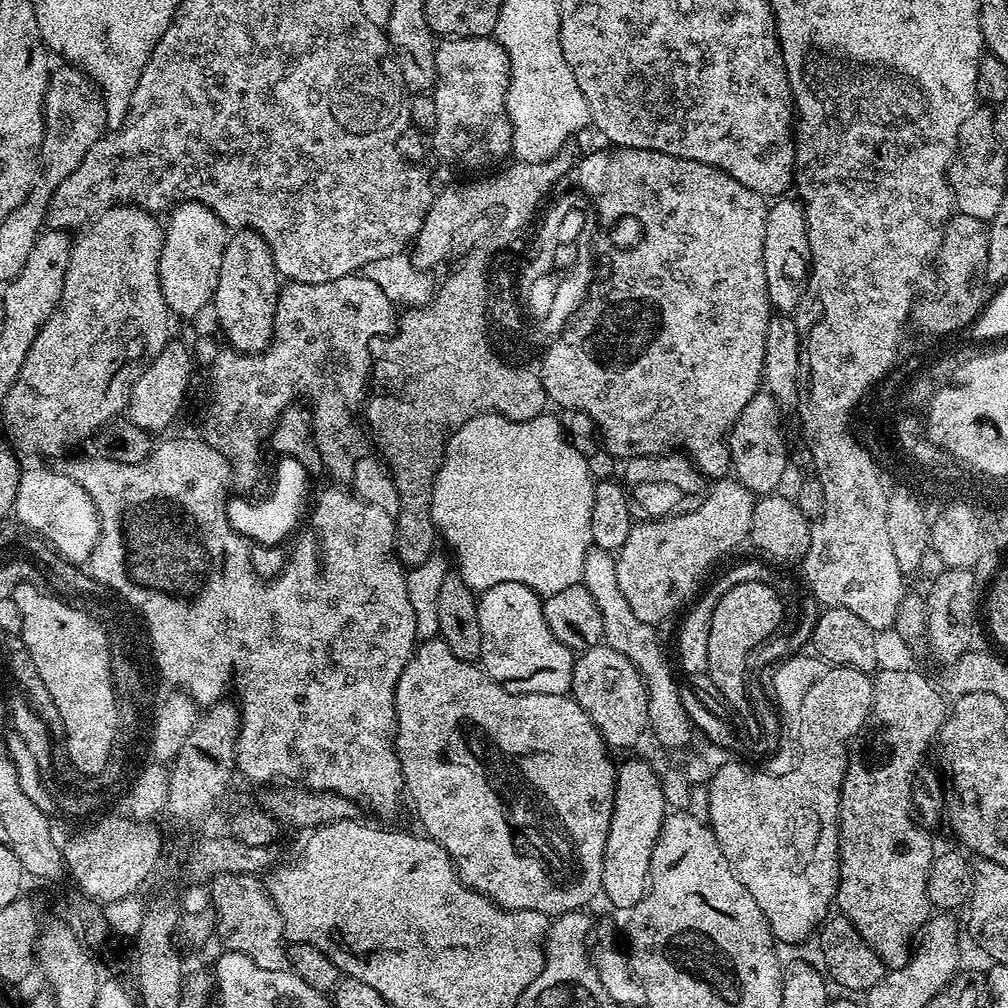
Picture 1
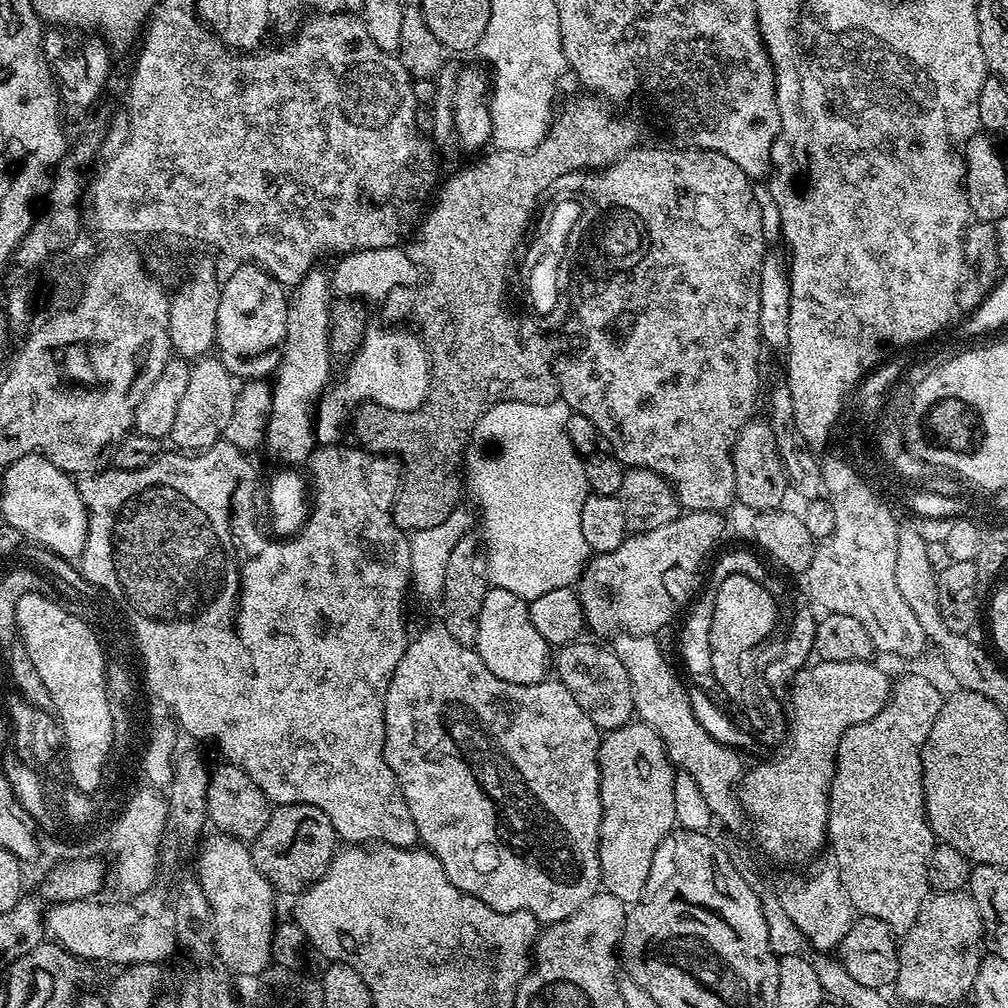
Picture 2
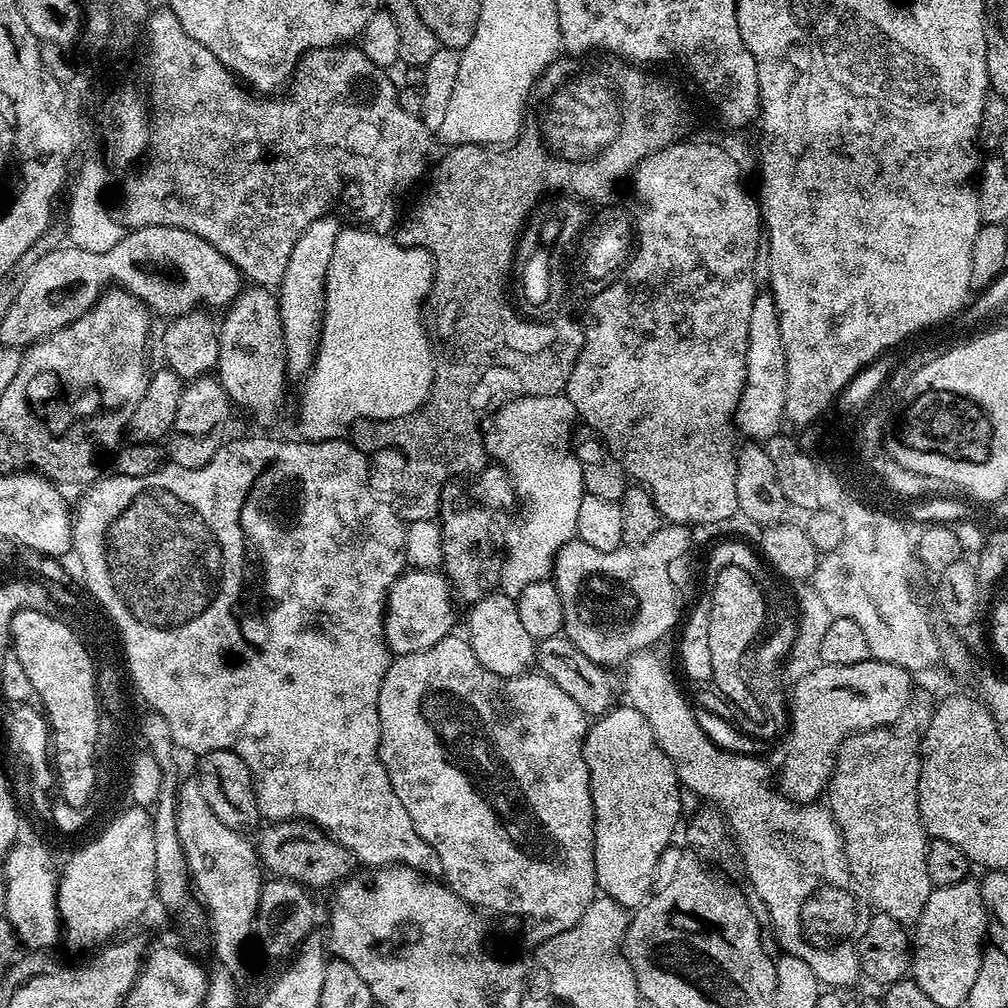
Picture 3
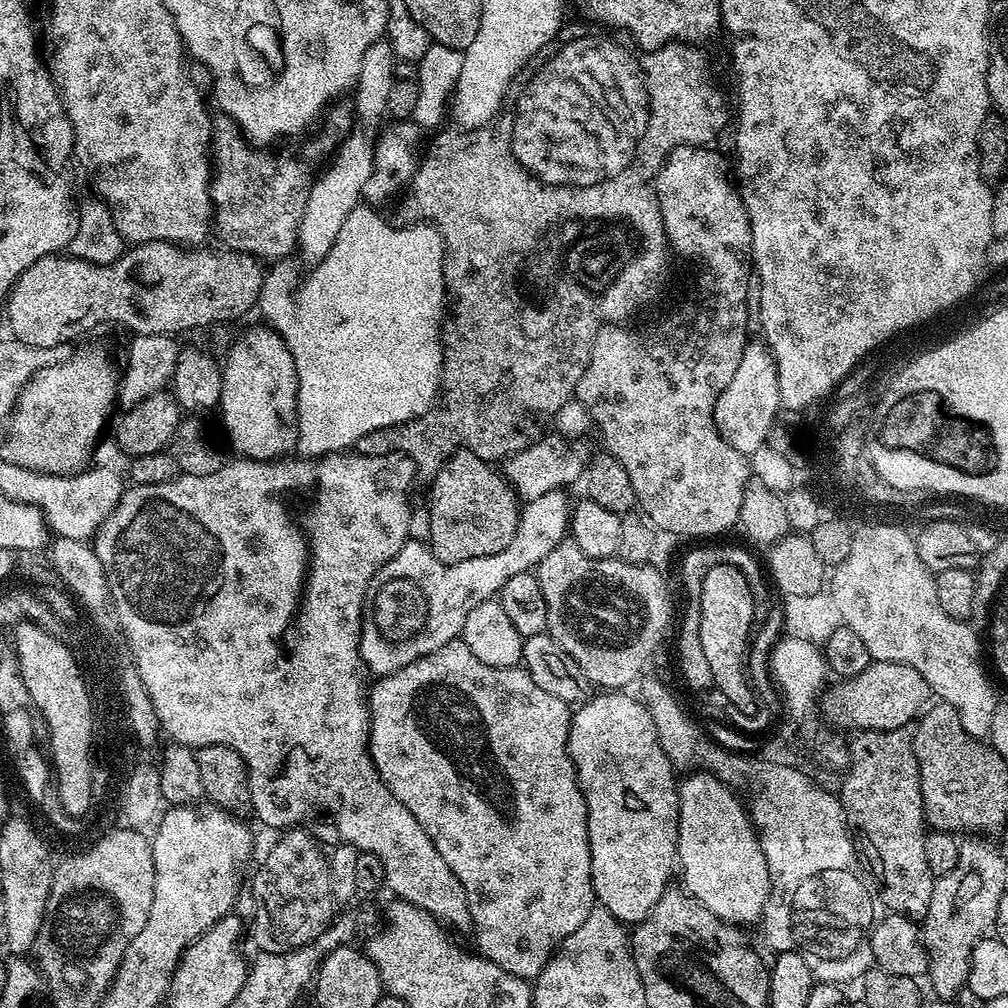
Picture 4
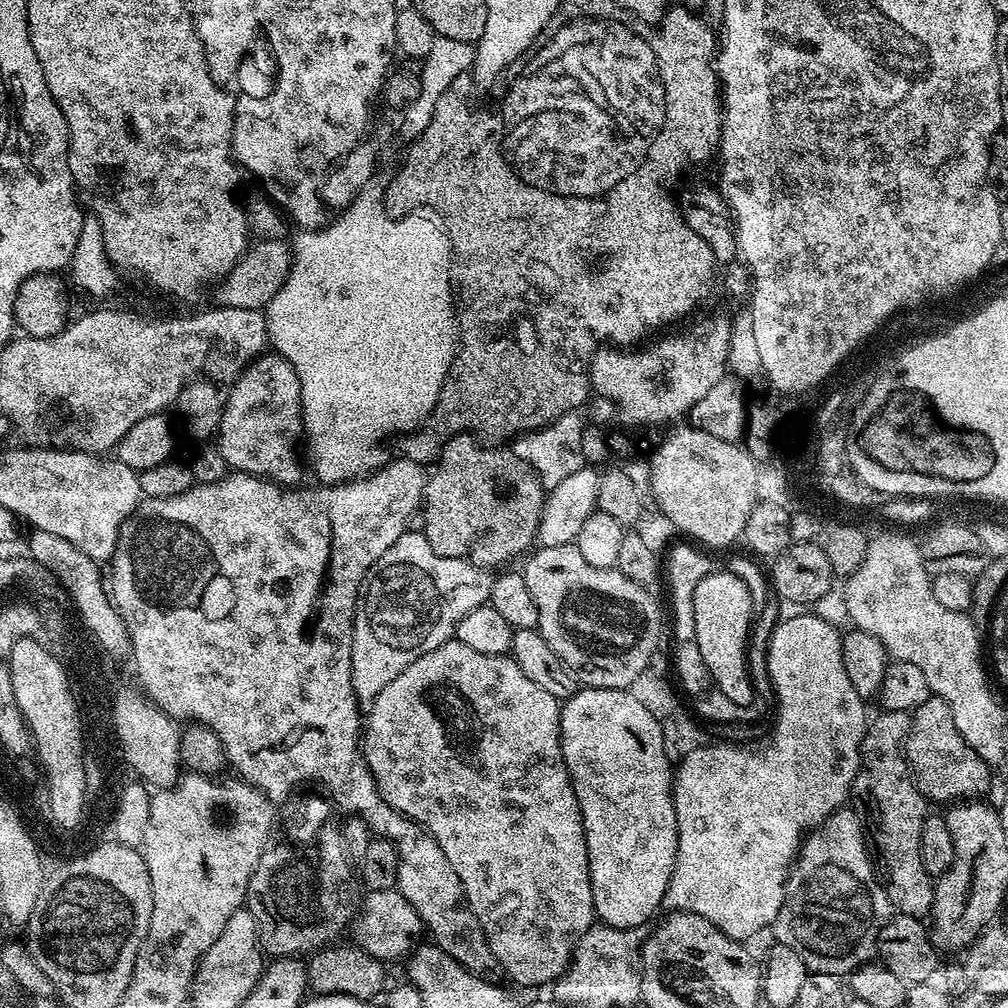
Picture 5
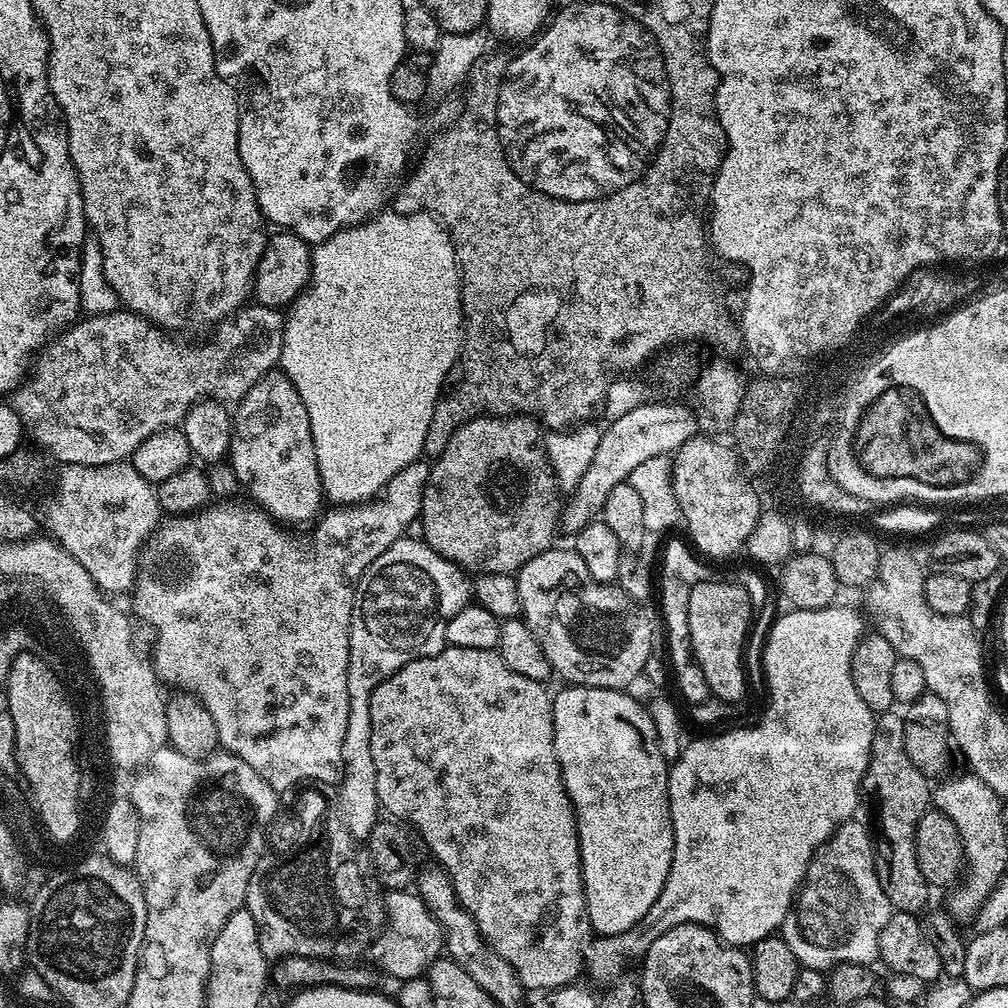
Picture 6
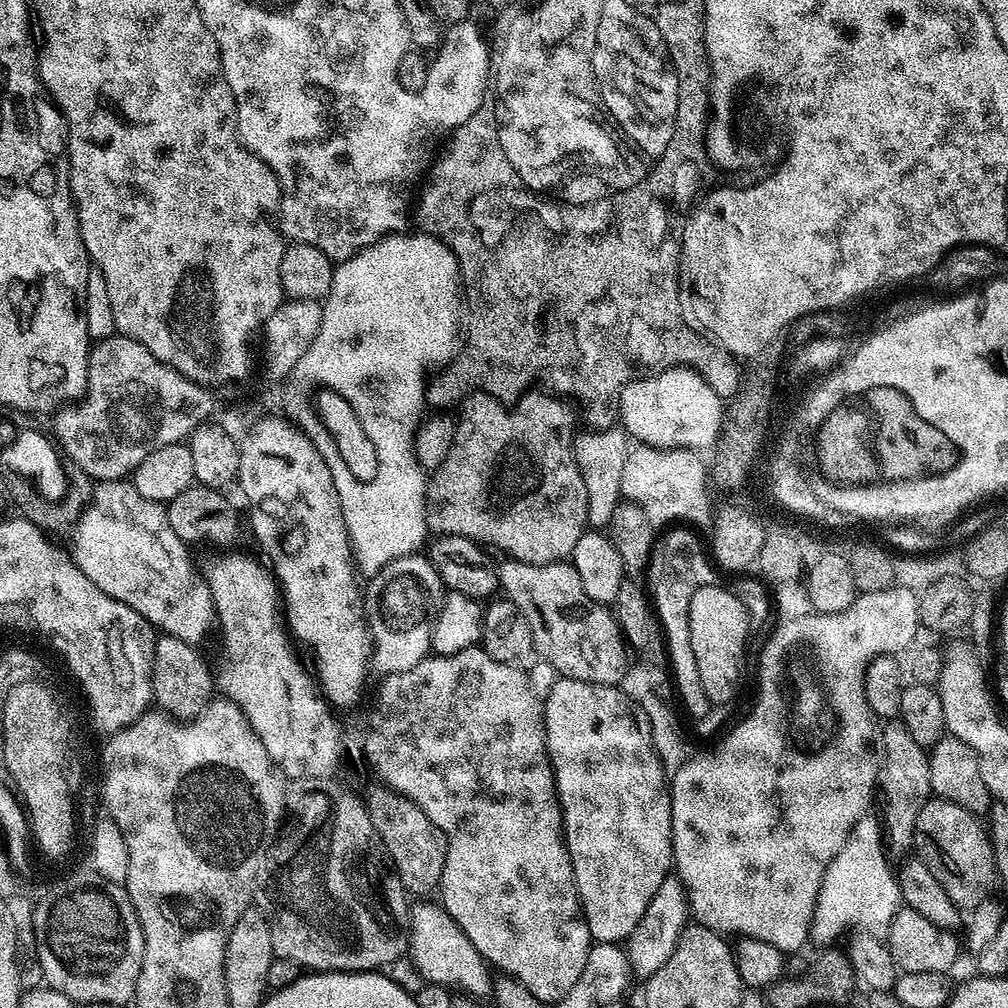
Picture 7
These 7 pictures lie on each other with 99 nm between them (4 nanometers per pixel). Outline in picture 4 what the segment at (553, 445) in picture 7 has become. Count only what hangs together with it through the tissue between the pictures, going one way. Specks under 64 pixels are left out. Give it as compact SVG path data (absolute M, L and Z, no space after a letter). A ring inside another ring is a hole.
M457 450L439 465L435 473L437 476L432 480L432 501L426 504L429 518L429 532L426 536L434 555L441 558L489 556L498 554L507 546L520 521L522 504L515 488L508 483L503 473L492 467L475 450Z

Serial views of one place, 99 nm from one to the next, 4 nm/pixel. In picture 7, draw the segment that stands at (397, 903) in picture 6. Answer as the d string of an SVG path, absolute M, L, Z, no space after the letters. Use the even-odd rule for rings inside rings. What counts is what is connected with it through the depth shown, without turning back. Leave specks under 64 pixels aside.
M420 900L413 906L412 912L408 914L408 959L413 968L423 977L425 983L442 984L445 986L453 986L452 984L459 984L460 987L465 988L465 993L476 998L484 997L491 991L492 978L491 975L486 974L488 971L487 963L480 954L477 948L467 938L461 927L458 926L452 918L450 918L443 905L435 901L426 902L427 900Z

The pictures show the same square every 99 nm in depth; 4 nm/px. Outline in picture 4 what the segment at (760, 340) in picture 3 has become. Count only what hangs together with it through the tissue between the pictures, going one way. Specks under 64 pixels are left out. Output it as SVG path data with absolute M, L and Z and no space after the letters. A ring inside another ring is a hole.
M745 343L742 362L738 362L738 370L734 373L735 379L730 386L726 386L726 390L722 390L712 411L712 420L716 422L721 438L739 449L744 446L744 441L756 445L759 439L764 438L764 433L768 432L769 420L772 420L772 403L776 400L776 361L772 359L767 343L759 343Z

